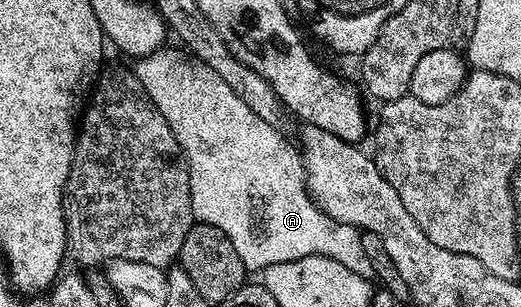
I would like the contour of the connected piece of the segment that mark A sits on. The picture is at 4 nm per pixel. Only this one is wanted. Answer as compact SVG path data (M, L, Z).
M165 46L139 57L134 71L158 114L166 118L166 126L170 126L188 166L193 217L199 223L222 230L222 234L230 238L234 250L238 250L238 258L242 258L245 269L263 270L278 262L321 256L342 262L346 270L354 270L363 280L375 281L374 266L370 266L370 258L366 258L366 250L362 250L361 229L330 218L309 196L299 147L295 143L288 144L287 138L280 136L281 129L277 125L258 118L258 114L254 114L254 110L214 74L214 70L201 63L195 64L191 59L183 60L170 48Z

